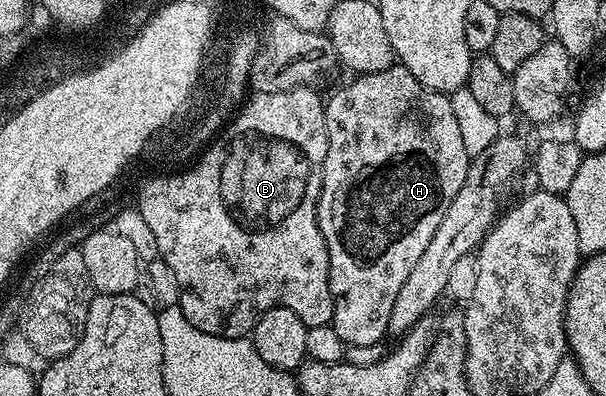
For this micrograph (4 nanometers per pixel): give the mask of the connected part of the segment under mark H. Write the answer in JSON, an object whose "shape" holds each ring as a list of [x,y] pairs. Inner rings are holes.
{"shape":[[[392,65],[389,69],[381,69],[377,73],[368,75],[359,73],[354,78],[352,83],[347,83],[340,91],[333,92],[331,99],[329,95],[325,103],[327,156],[321,177],[321,193],[319,200],[315,202],[317,225],[321,229],[321,237],[325,237],[325,245],[329,253],[329,289],[331,296],[335,298],[335,308],[329,325],[348,348],[371,347],[374,343],[385,339],[389,313],[393,313],[393,301],[397,301],[397,293],[401,293],[401,285],[405,285],[405,280],[409,278],[413,265],[417,265],[421,253],[425,253],[429,241],[433,241],[433,233],[437,233],[437,225],[441,225],[445,212],[449,210],[449,205],[453,205],[453,197],[457,197],[461,185],[465,185],[465,177],[472,160],[472,156],[468,155],[465,145],[461,142],[461,125],[457,125],[453,105],[444,92],[434,91],[421,85],[421,81],[417,81],[417,77],[413,77],[413,73],[409,73],[409,69],[401,65]]]}

